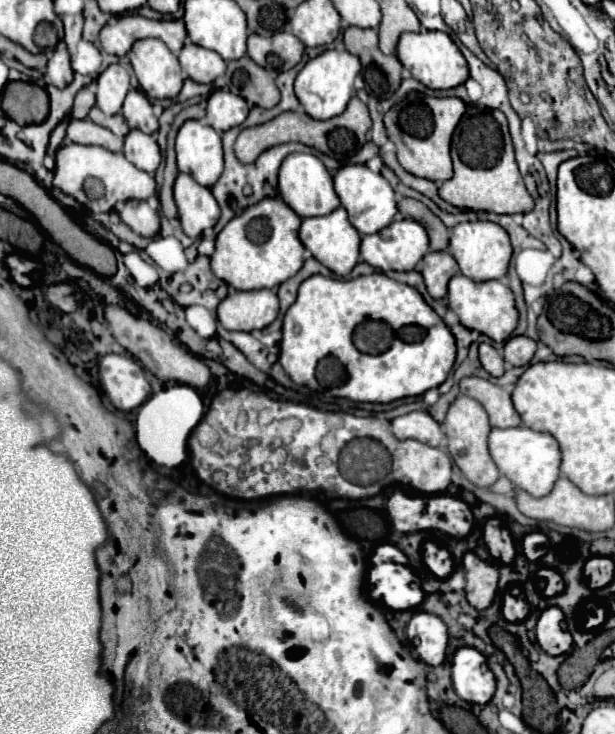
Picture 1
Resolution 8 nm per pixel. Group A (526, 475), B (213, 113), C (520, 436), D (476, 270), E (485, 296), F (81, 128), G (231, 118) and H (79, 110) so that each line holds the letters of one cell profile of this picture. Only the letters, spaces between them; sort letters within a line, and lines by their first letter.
A C
B G
D
E
F
H

